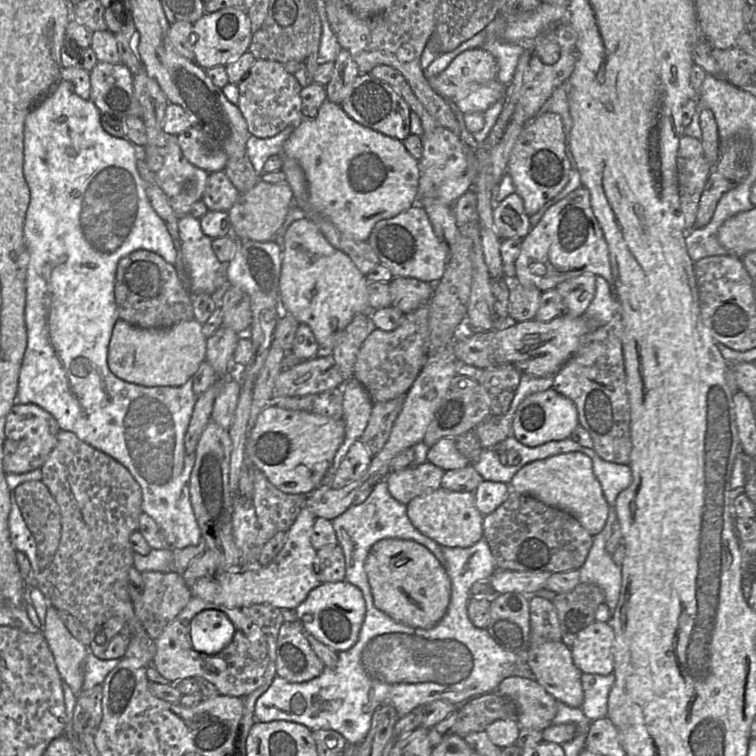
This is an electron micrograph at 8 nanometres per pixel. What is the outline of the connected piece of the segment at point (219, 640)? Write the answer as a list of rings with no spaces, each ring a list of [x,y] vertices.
[[[206,609],[191,621],[191,640],[198,652],[216,654],[232,640],[234,626],[227,615],[217,609]]]

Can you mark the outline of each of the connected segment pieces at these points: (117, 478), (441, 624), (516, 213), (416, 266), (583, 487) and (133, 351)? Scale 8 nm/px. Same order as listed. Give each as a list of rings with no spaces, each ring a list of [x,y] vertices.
[[[60,429],[56,444],[49,454],[48,458],[42,465],[41,474],[42,482],[49,489],[50,493],[54,497],[55,501],[59,506],[61,513],[61,538],[59,541],[58,548],[52,559],[52,561],[43,568],[35,578],[34,585],[37,586],[41,593],[45,596],[48,603],[53,605],[58,610],[63,610],[70,613],[77,620],[79,620],[89,631],[92,631],[95,628],[103,628],[104,625],[111,617],[119,617],[123,619],[129,626],[131,630],[131,638],[133,637],[137,643],[140,644],[140,647],[144,651],[155,651],[156,653],[156,644],[146,630],[143,628],[141,622],[136,617],[134,613],[133,603],[128,590],[128,575],[129,570],[134,566],[134,551],[130,544],[130,535],[133,531],[138,530],[139,526],[139,516],[142,513],[142,491],[139,484],[132,477],[130,472],[118,461],[109,456],[108,454],[95,449],[84,441],[80,440],[73,432]]]
[[[482,538],[473,546],[468,548],[442,546],[442,552],[445,558],[444,568],[451,581],[451,595],[446,614],[433,628],[414,628],[399,623],[386,615],[384,612],[377,609],[374,605],[373,598],[371,600],[365,600],[366,615],[361,630],[359,632],[358,640],[355,645],[349,650],[338,652],[338,662],[336,667],[329,668],[325,666],[322,673],[318,677],[301,683],[288,682],[284,678],[276,675],[268,689],[264,693],[262,693],[256,700],[254,710],[255,720],[258,722],[271,722],[274,720],[292,721],[306,726],[311,731],[315,731],[318,729],[331,729],[340,733],[349,744],[359,745],[365,739],[366,735],[369,732],[372,723],[372,717],[376,708],[382,703],[391,704],[395,708],[398,717],[402,718],[408,713],[410,713],[413,709],[419,706],[427,705],[436,700],[446,700],[454,705],[462,705],[474,697],[497,691],[500,683],[510,676],[525,677],[535,680],[534,674],[526,661],[526,652],[513,653],[503,649],[495,642],[487,629],[477,628],[475,625],[473,625],[473,623],[468,617],[467,606],[471,598],[470,592],[472,585],[478,581],[489,581],[490,577],[497,569],[494,563],[493,555],[486,540]]]
[[[516,193],[507,196],[493,211],[495,232],[502,240],[525,238],[531,230],[529,216],[525,213],[523,200]]]
[[[420,203],[393,218],[377,222],[367,242],[393,277],[415,278],[429,284],[436,284],[442,279],[450,257],[449,246],[436,236]]]
[[[581,452],[532,461],[513,476],[510,487],[511,490],[531,495],[549,506],[571,514],[592,536],[597,535],[605,525],[608,504],[593,473],[591,459]]]
[[[118,318],[108,346],[109,369],[122,380],[146,387],[182,386],[206,359],[207,338],[201,327],[192,319],[169,328],[140,328]]]

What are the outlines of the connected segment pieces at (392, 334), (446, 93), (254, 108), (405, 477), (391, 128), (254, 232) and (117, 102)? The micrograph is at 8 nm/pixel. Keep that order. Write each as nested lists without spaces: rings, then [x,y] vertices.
[[[421,306],[404,314],[395,330],[374,329],[364,341],[357,356],[353,377],[364,386],[373,402],[386,402],[406,395],[413,385],[428,358],[428,317],[429,306]]]
[[[476,48],[457,56],[442,73],[428,82],[446,100],[457,101],[482,83],[497,80],[497,74],[498,64],[493,55]]]
[[[256,59],[238,83],[237,107],[243,115],[248,131],[258,138],[270,138],[288,125],[297,127],[304,119],[301,112],[300,91],[303,87],[294,75],[286,71],[278,61]]]
[[[425,461],[399,471],[391,470],[385,480],[392,497],[408,505],[416,497],[441,488],[444,473],[442,468]]]
[[[360,73],[351,86],[351,93],[340,106],[357,123],[389,137],[403,141],[411,134],[409,105],[392,86],[369,73]]]
[[[259,179],[252,189],[240,195],[236,203],[228,211],[231,233],[236,237],[259,242],[275,240],[276,234],[282,227],[293,205],[293,201],[293,191],[286,181],[271,184]]]
[[[98,61],[89,74],[91,84],[90,100],[101,113],[122,119],[130,116],[142,118],[142,109],[134,92],[133,74],[125,64]]]

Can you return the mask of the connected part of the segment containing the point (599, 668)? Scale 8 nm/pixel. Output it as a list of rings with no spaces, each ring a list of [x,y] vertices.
[[[594,621],[571,646],[572,658],[582,673],[609,675],[614,670],[614,640],[608,622]]]

